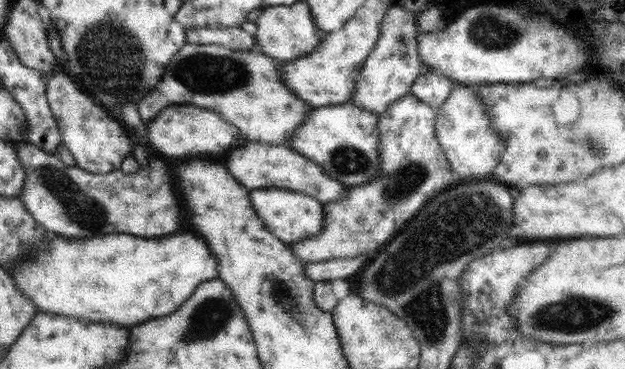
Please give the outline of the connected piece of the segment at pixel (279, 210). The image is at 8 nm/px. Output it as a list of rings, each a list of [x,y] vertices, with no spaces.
[[[260,188],[250,191],[250,202],[262,221],[262,226],[286,244],[294,244],[306,238],[313,238],[324,229],[325,212],[323,204],[302,192],[294,192],[285,188]]]

